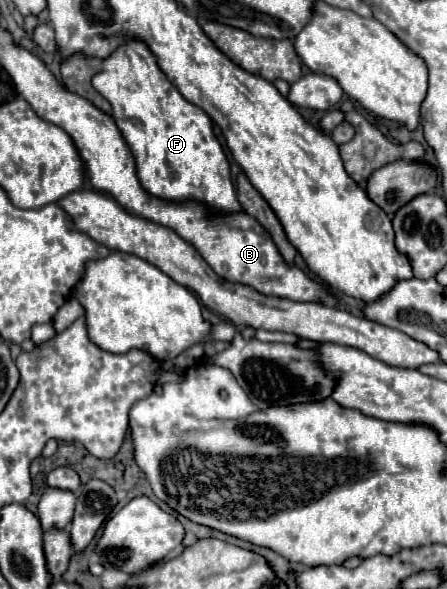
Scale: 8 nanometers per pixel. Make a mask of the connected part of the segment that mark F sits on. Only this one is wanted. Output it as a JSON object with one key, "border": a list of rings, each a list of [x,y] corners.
{"border":[[[139,36],[125,38],[123,44],[119,44],[111,54],[107,54],[101,60],[101,68],[99,72],[95,72],[91,82],[95,90],[103,98],[109,100],[113,108],[111,116],[113,120],[117,120],[115,124],[119,126],[123,138],[127,140],[135,156],[137,178],[149,194],[165,198],[165,200],[199,200],[211,206],[213,212],[239,212],[241,210],[235,190],[233,190],[229,162],[225,158],[221,144],[217,142],[213,134],[209,116],[199,106],[187,102],[179,94],[179,90],[165,78],[163,70],[159,68],[155,60],[155,54],[151,52],[149,44],[143,38]]]}

